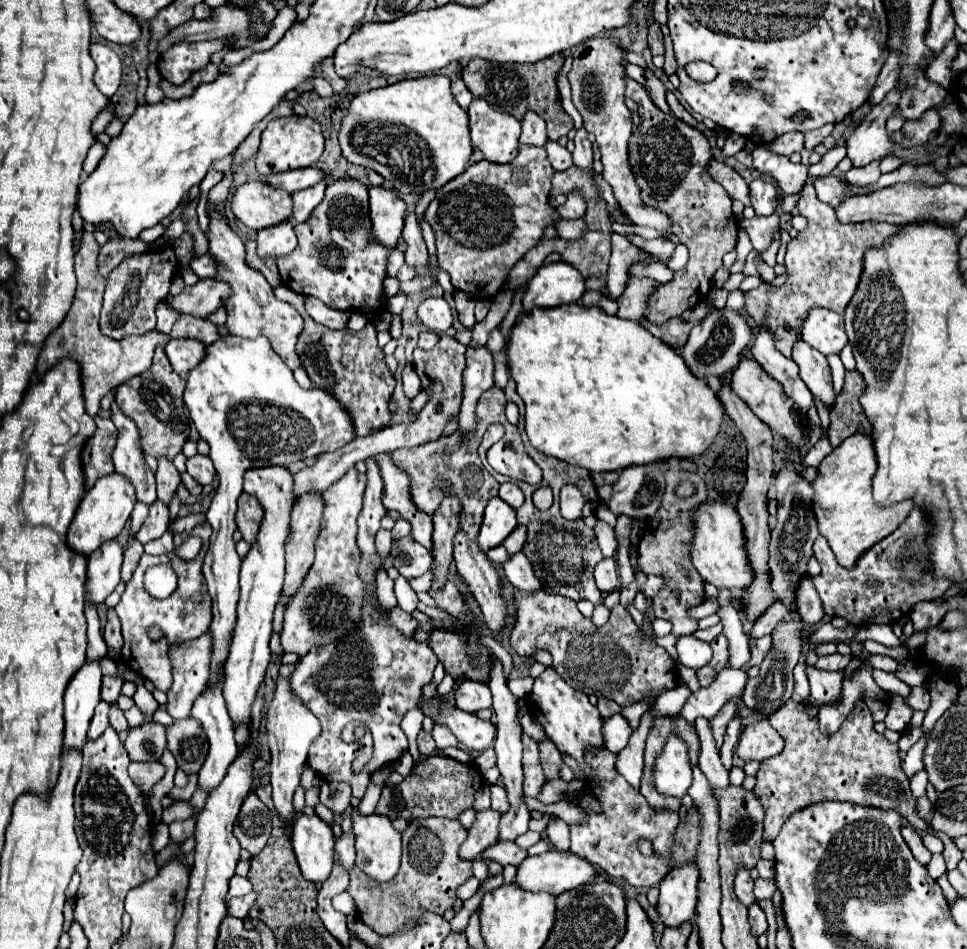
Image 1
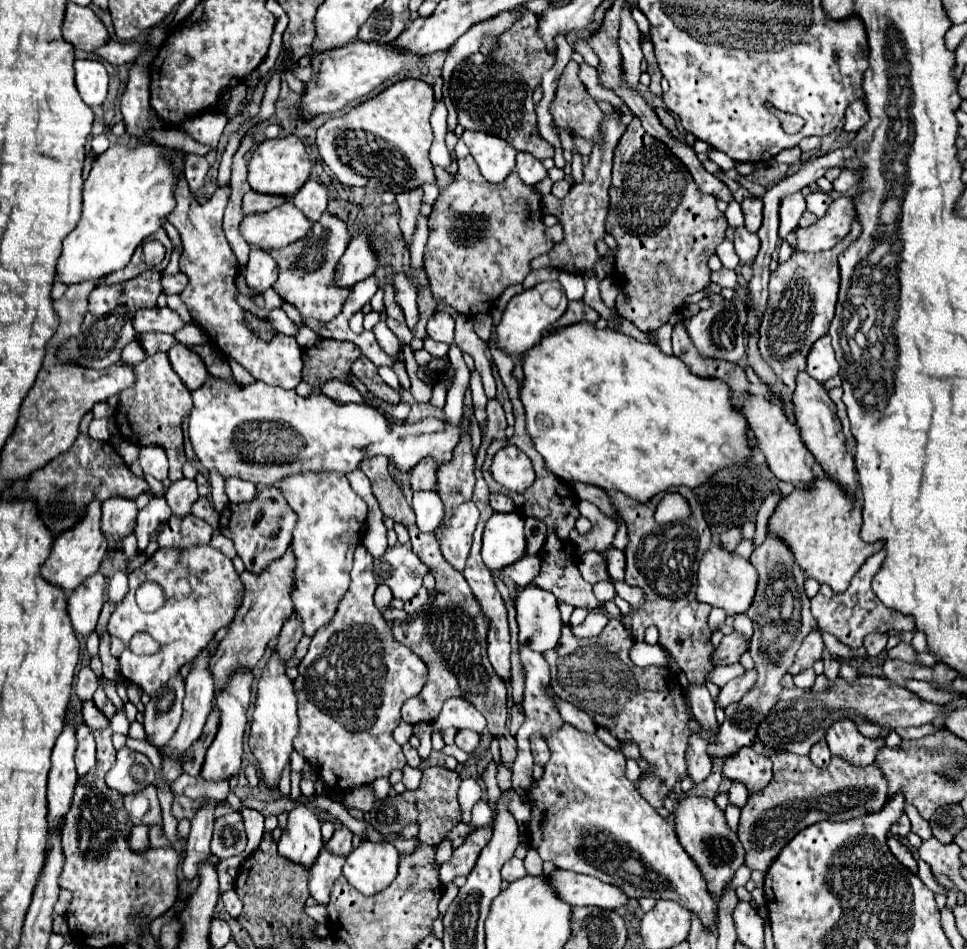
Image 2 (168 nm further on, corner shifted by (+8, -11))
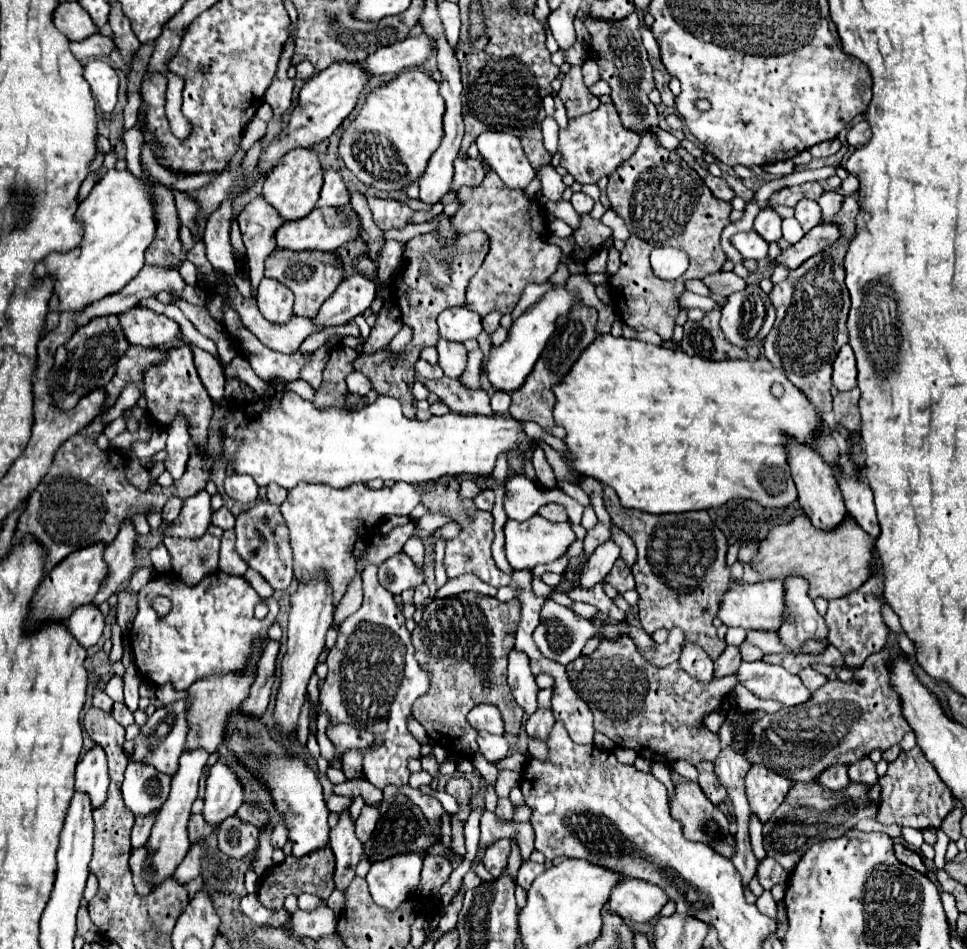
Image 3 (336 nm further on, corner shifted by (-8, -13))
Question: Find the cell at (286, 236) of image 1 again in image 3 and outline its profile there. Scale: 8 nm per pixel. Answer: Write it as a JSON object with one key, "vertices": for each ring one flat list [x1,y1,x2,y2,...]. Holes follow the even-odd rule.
{"vertices":[[262,278,256,300,258,300,258,308,266,320,276,322,276,324,284,324,290,320,294,296,278,280]]}

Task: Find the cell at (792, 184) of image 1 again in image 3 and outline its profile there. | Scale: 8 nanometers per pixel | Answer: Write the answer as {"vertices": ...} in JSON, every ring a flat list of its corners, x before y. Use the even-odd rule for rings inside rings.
{"vertices":[[802,200,796,204,796,216,794,216,804,232,810,232,816,224,820,224,820,206,814,200]]}

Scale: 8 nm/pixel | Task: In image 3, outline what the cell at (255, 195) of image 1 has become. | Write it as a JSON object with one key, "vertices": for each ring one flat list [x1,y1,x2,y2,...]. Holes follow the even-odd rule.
{"vertices":[[342,206,342,208,314,208,308,216,300,220,290,220,282,224,276,232,276,244,280,248,288,250,324,250,324,252,334,252,340,246,344,246,348,240,356,238,360,232,360,222,352,206]]}

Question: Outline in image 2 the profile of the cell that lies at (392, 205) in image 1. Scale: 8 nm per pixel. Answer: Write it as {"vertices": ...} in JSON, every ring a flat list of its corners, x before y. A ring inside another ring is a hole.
{"vertices":[[360,234,348,244,344,256,338,262,334,270,334,286,352,288,358,282,366,280,376,270,376,266,378,260,368,244,368,236]]}

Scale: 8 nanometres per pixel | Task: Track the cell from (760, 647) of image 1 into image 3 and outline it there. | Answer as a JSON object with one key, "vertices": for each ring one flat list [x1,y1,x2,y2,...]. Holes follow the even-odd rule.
{"vertices":[[628,636,604,640,596,654,602,658,578,658,566,668,572,688,590,706,598,732,606,734,620,748,636,750,638,756,650,762,672,764,686,760,698,764,702,760,716,760,720,754,720,736,710,732,702,720,706,714,718,710,722,698,740,686,736,674,700,684,688,676,680,664,666,668,652,666]]}

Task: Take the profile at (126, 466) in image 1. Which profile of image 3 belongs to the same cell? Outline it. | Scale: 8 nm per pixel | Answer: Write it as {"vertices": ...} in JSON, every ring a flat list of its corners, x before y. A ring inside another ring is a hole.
{"vertices":[[128,518,120,526,120,536,116,536,116,540,106,546,104,560,108,564,108,574,94,598,96,606,100,606,112,594,116,594,126,584,126,580,134,574,136,542,138,542,138,532,134,528,134,522]]}

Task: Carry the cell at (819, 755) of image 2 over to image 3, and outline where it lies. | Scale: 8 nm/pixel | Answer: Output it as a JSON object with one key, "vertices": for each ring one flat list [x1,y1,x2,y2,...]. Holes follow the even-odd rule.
{"vertices":[[836,764,832,768,826,768,820,776,818,776,820,784,824,784,826,788,830,790,840,790,840,788,846,788,848,786,848,772,844,768,844,764]]}

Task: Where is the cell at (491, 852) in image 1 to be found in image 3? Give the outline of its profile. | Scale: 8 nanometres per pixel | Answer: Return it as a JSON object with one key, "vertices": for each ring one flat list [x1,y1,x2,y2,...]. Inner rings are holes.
{"vertices":[[526,860,526,862,522,862,522,866,520,866,520,870,518,870,516,882,518,882,524,890,528,890,530,884,534,882,534,878,540,876,544,870,546,870,546,868,544,868,542,864,536,864,536,862,532,862,532,860]]}

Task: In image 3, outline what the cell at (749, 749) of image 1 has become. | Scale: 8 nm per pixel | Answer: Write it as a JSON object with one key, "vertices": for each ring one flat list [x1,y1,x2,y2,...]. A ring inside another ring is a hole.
{"vertices":[[754,764,746,774,746,796,752,812,766,822,782,804,792,780,778,772,768,772,764,764]]}

